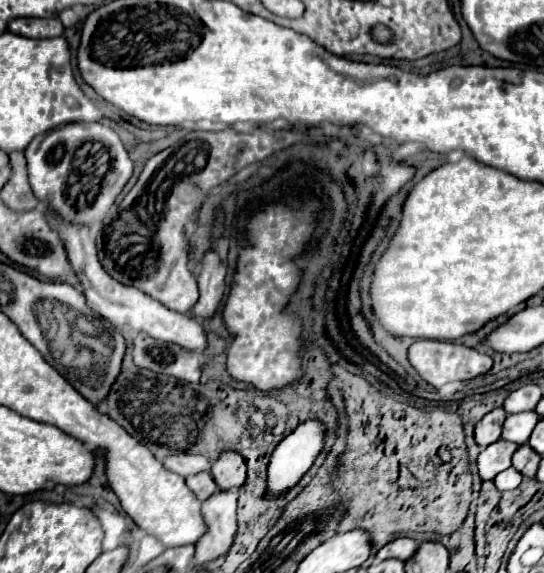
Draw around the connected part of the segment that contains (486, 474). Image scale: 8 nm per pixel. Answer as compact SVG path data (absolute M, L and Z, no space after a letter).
M498 440L494 444L490 444L488 448L484 448L478 456L478 470L480 470L480 478L482 480L494 480L496 474L500 474L502 470L510 468L510 460L512 454L518 450L518 444L506 442L506 440Z

